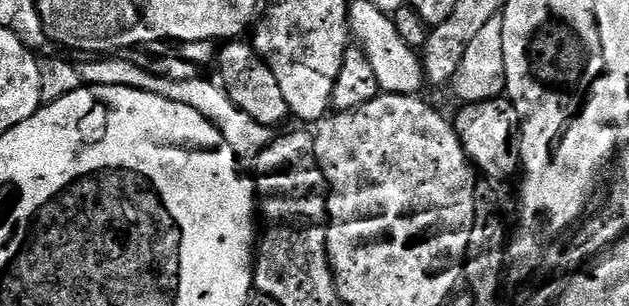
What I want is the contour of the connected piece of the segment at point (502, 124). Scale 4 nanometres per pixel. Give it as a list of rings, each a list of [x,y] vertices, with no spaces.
[[[509,99],[485,100],[475,104],[462,104],[458,117],[452,123],[466,157],[483,177],[494,182],[506,180],[509,176],[519,175],[520,149],[522,146],[522,119]]]

